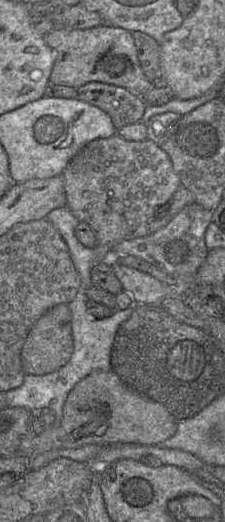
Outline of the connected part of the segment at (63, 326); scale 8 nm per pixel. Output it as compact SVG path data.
M61 303L47 310L31 328L21 352L26 374L46 375L64 366L74 351L72 313L68 304Z

